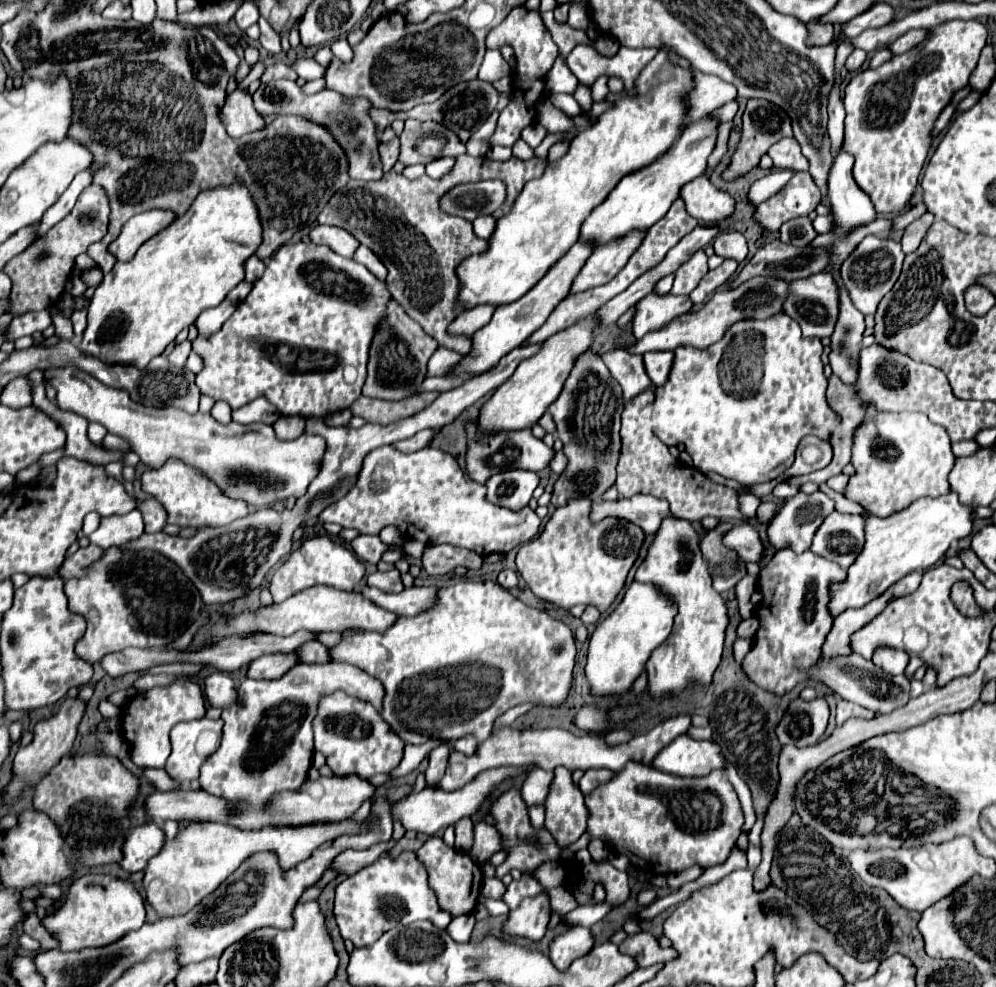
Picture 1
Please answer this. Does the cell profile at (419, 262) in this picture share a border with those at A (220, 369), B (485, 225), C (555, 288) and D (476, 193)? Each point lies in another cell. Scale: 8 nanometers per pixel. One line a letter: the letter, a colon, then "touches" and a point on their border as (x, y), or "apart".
A: touches (388, 290)
B: touches (476, 234)
C: touches (470, 348)
D: touches (450, 190)

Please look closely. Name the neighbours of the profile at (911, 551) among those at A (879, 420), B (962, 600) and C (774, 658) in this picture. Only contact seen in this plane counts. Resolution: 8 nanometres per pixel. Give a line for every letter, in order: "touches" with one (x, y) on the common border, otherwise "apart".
A: touches (906, 506)
B: apart
C: touches (831, 596)

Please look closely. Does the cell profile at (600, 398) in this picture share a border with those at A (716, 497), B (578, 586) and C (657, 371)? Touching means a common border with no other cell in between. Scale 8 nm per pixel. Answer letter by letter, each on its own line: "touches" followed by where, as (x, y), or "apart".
A: touches (620, 443)
B: touches (566, 502)
C: apart

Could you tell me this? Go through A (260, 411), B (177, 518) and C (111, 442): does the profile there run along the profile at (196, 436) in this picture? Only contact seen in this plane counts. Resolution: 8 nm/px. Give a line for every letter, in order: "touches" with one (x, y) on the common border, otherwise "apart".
A: touches (252, 422)
B: touches (206, 476)
C: touches (123, 439)

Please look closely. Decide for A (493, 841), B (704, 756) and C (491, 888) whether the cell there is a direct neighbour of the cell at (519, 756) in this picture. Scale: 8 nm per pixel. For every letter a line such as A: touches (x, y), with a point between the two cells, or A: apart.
A: apart
B: touches (667, 745)
C: apart

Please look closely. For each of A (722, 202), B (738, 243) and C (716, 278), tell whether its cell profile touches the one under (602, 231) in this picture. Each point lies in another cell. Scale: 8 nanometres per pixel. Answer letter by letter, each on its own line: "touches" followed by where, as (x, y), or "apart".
A: touches (688, 182)
B: apart
C: apart

